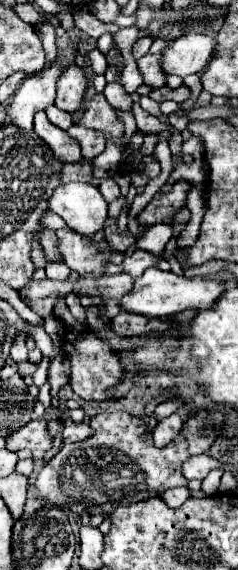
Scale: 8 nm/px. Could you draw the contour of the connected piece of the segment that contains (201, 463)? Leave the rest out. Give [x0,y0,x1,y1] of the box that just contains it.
[182,454,222,480]

